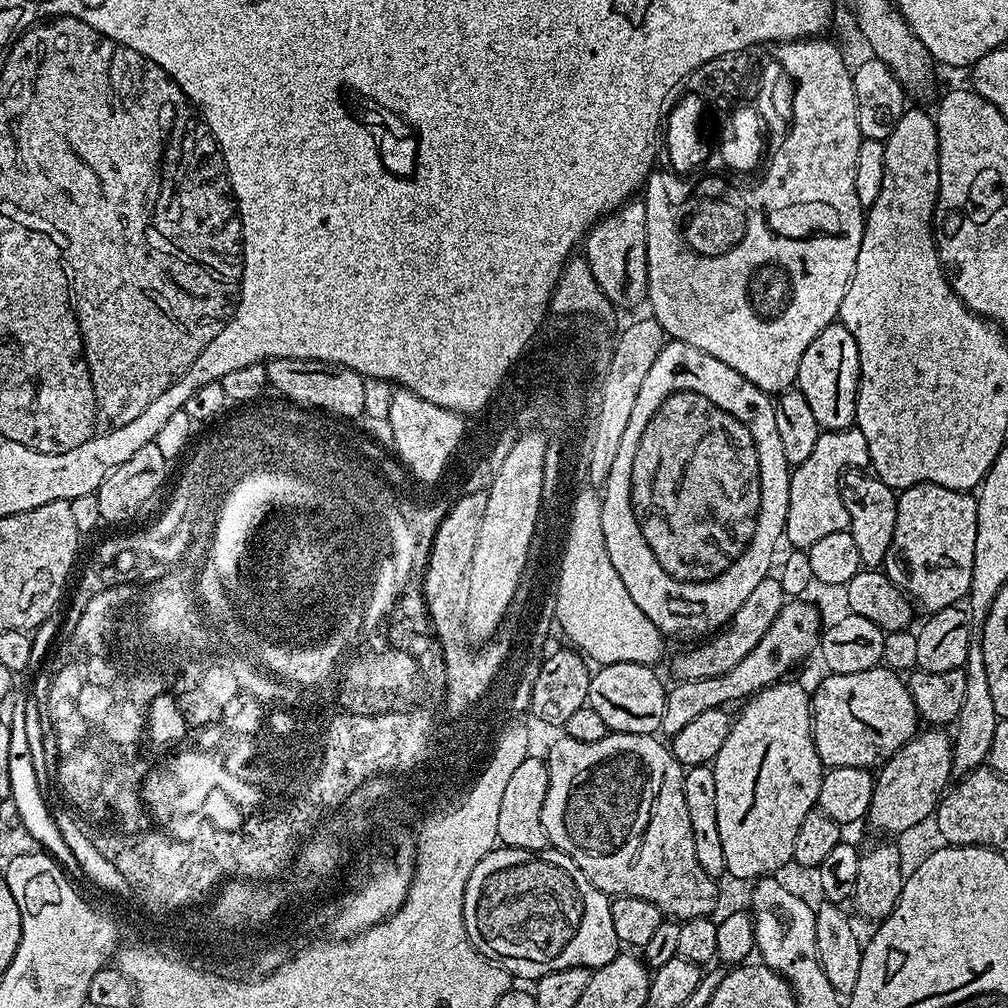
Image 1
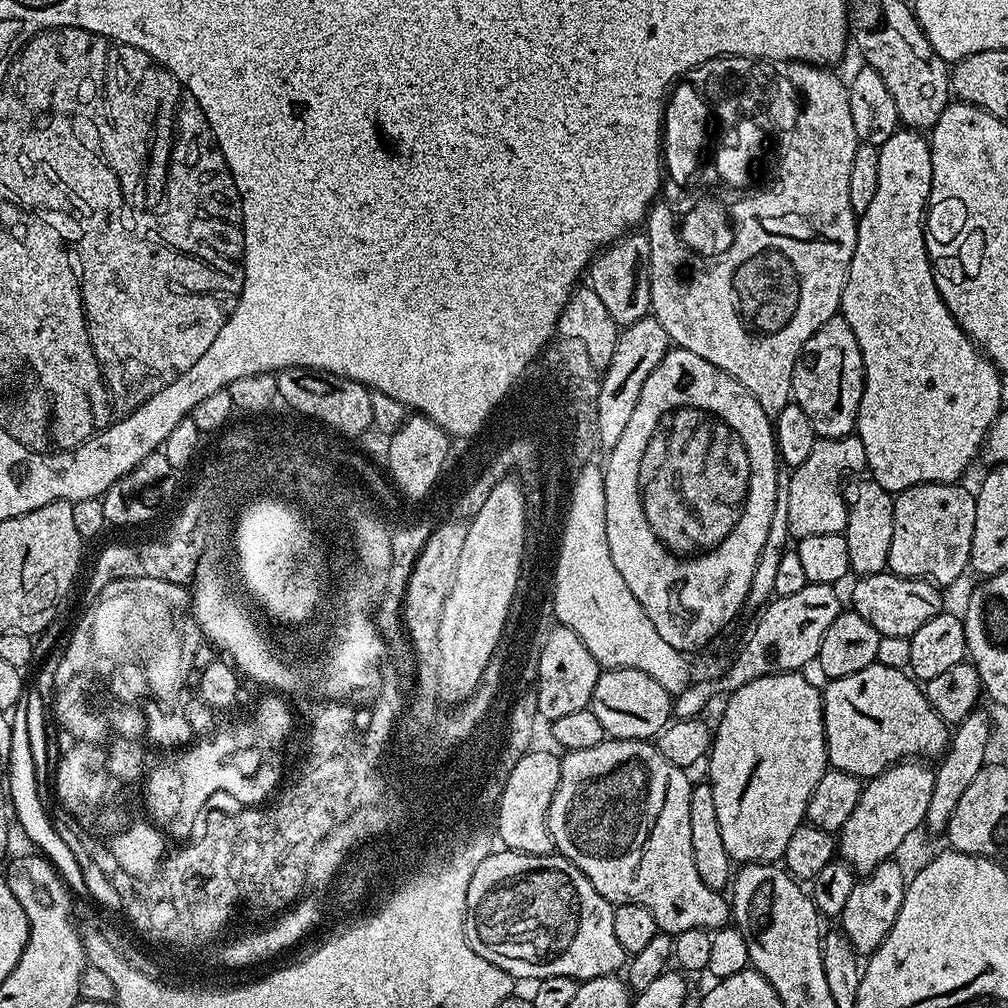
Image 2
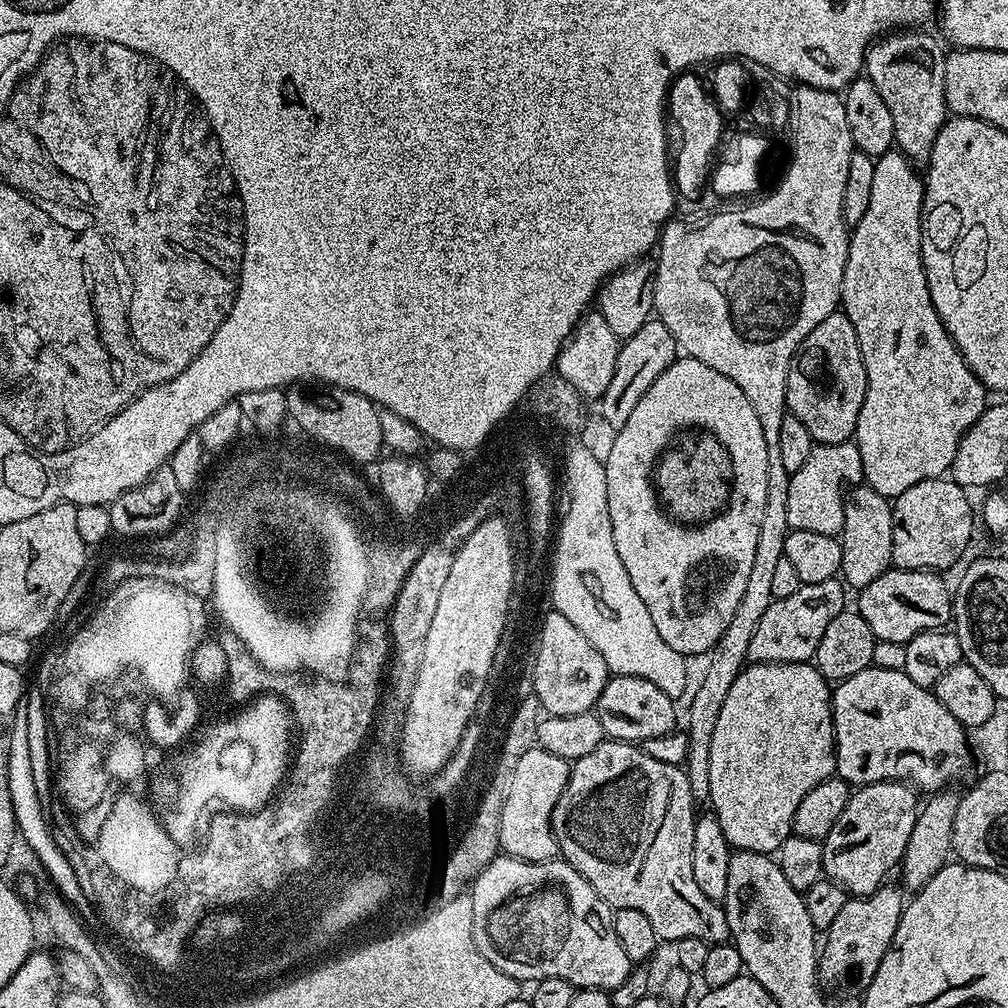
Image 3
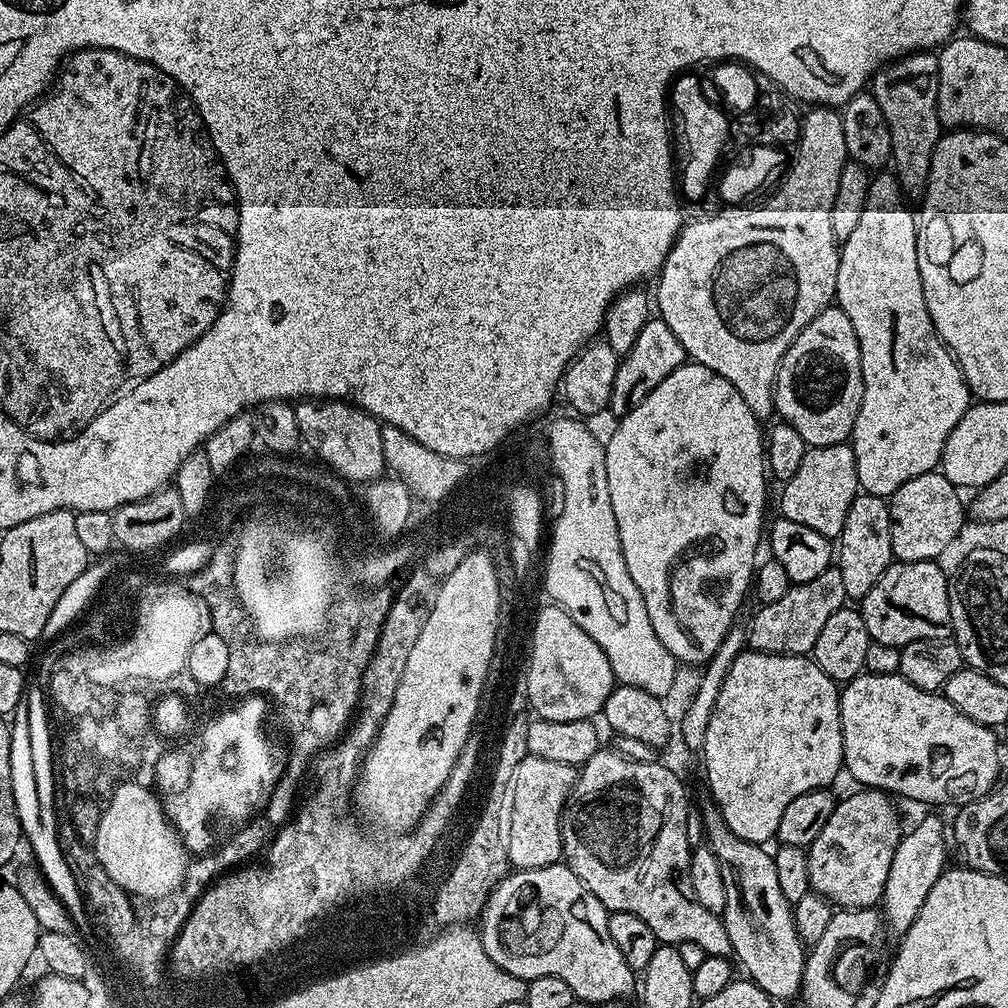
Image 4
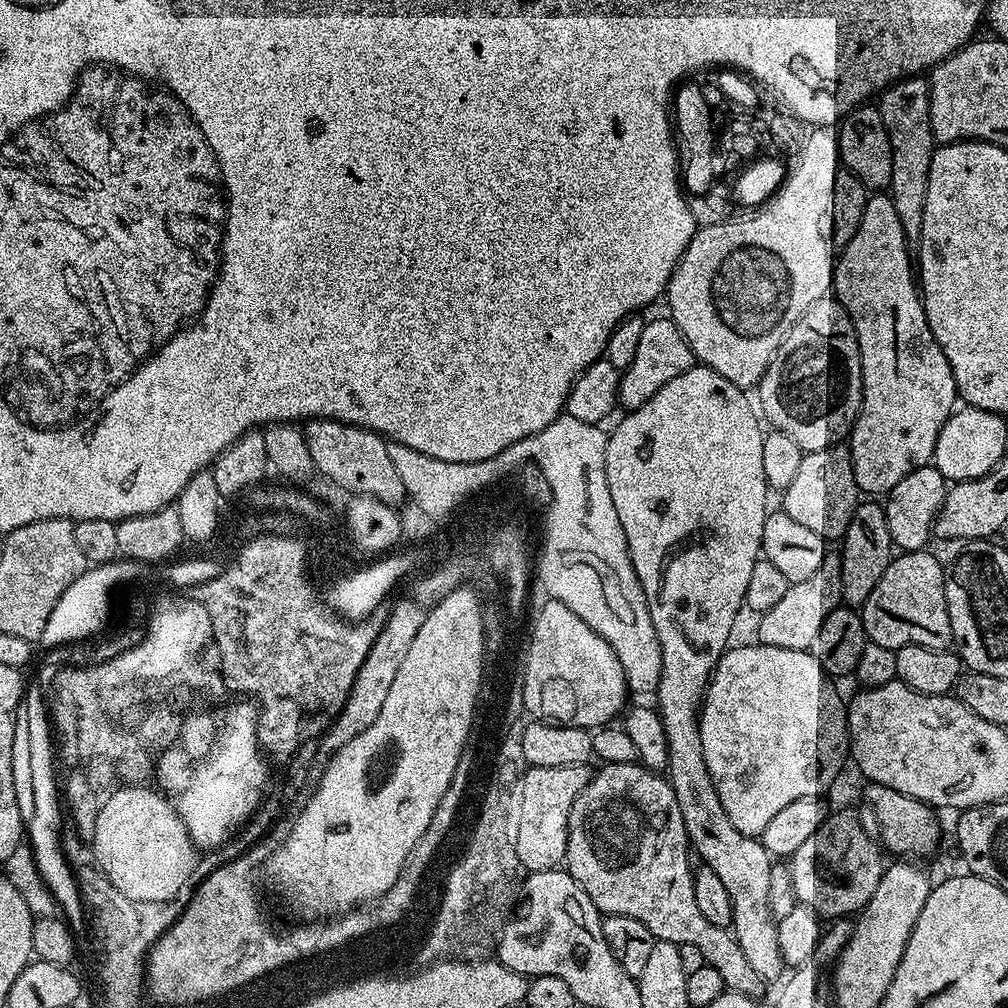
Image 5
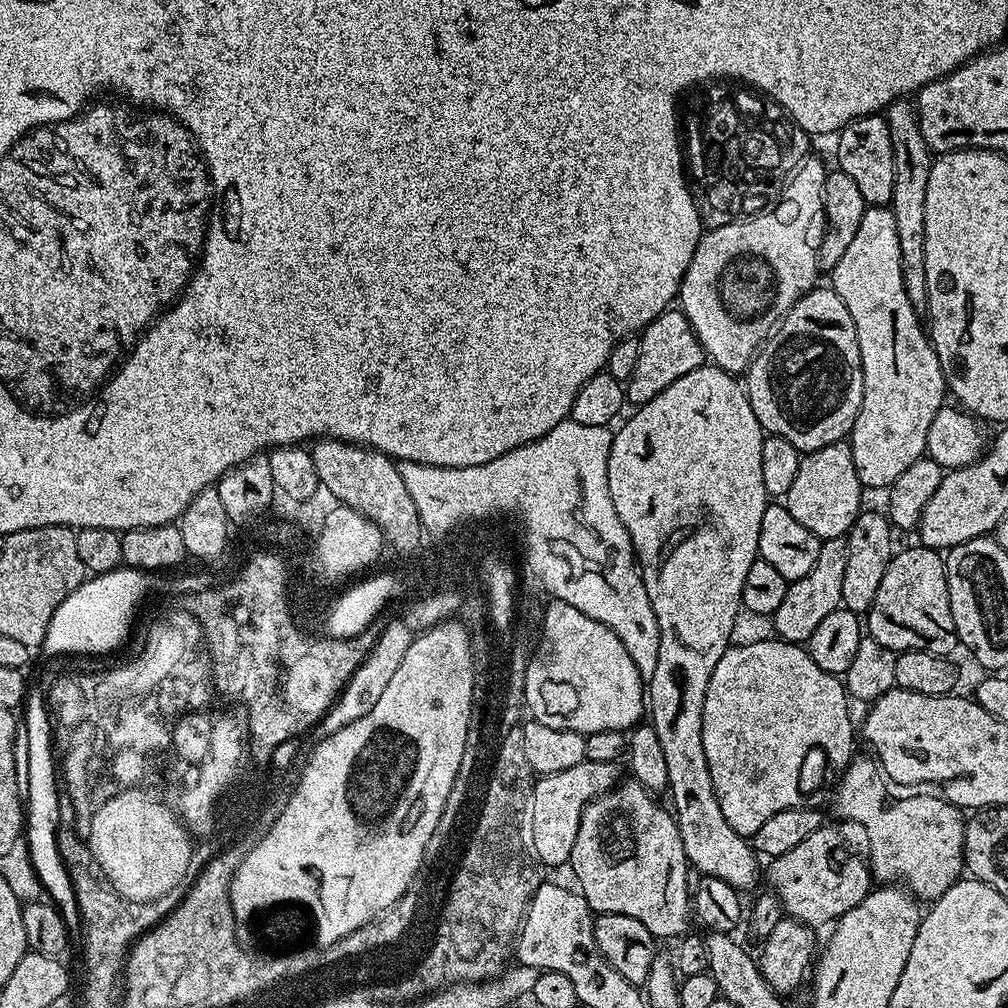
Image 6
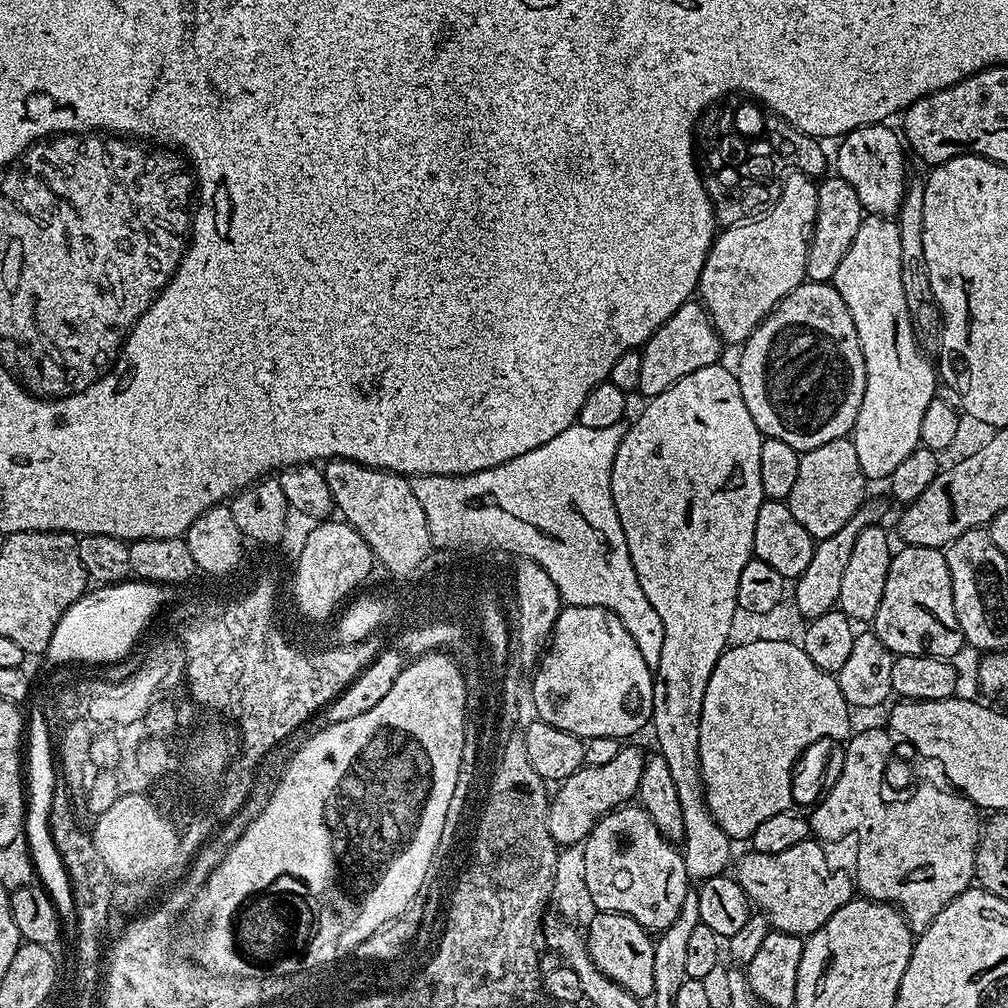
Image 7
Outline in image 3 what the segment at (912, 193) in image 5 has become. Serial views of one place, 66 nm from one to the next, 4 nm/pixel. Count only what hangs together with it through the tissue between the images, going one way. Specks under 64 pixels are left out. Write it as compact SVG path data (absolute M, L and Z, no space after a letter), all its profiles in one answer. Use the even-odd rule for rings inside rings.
M896 30L873 40L864 55L863 66L866 78L874 82L878 95L890 110L895 147L917 166L927 165L934 150L934 138L938 138L950 116L944 77L946 48L924 31L928 30Z

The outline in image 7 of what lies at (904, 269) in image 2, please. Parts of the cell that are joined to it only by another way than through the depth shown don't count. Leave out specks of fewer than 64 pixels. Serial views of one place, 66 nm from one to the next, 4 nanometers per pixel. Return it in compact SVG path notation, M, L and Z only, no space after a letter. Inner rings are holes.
M865 215L862 226L858 226L858 234L854 234L854 242L850 242L850 250L846 250L842 262L838 262L838 270L834 270L830 281L838 290L842 302L846 302L846 310L850 310L850 318L854 318L854 326L858 330L858 338L862 346L862 354L866 362L866 390L862 394L862 406L858 410L856 424L850 433L854 450L858 453L858 466L862 466L865 481L887 481L906 462L914 449L921 447L920 431L922 430L922 414L926 414L926 406L937 399L938 372L927 355L916 343L912 333L912 323L906 310L906 298L902 294L902 246L898 239L898 226L895 219L887 216Z

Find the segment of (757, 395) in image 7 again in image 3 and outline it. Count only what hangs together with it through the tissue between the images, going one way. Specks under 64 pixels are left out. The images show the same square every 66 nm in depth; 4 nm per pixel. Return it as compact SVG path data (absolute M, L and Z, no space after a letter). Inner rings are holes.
M843 311L831 312L826 319L818 322L814 330L800 343L800 348L790 362L790 370L786 378L786 409L806 430L810 430L816 444L846 444L855 437L858 414L862 410L862 402L866 398L866 370L864 359L858 346L858 334L854 334L854 326Z

